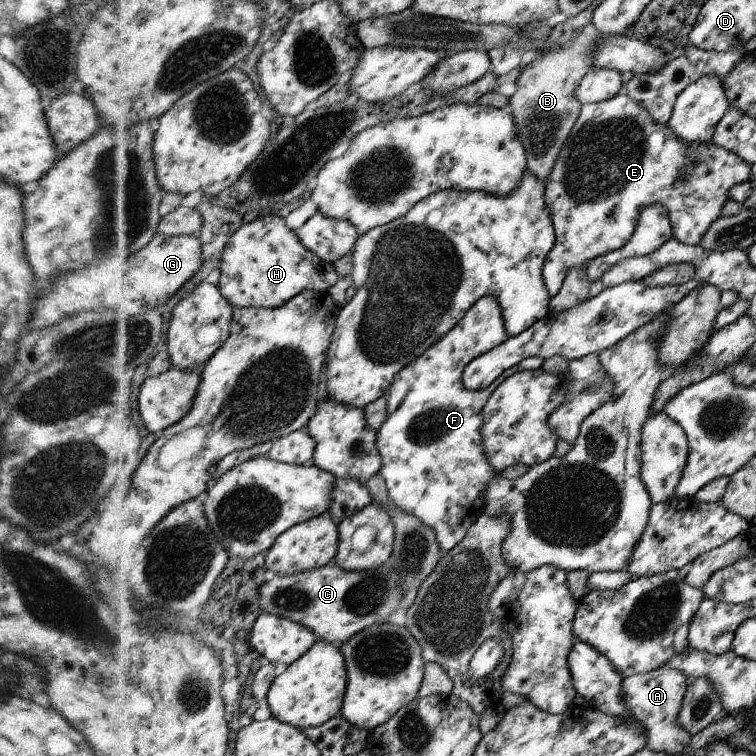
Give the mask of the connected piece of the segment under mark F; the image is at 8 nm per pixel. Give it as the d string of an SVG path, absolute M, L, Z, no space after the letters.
M494 296L480 298L454 329L406 366L396 376L394 384L387 389L387 415L378 430L379 453L383 457L383 468L379 473L395 505L408 514L417 516L434 530L443 554L454 549L467 536L479 516L484 514L484 492L487 492L487 486L495 480L495 474L500 474L491 465L483 447L482 417L483 410L491 394L499 388L500 381L480 391L472 391L463 382L463 373L474 358L507 340L509 336L502 316L498 299Z

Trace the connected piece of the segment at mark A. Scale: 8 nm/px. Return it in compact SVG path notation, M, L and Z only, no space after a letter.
M666 665L660 669L650 670L646 674L623 678L625 701L634 718L647 732L647 749L666 754L680 754L690 744L690 732L679 724L679 714L682 712L683 698L688 691L689 681L683 671L670 669Z

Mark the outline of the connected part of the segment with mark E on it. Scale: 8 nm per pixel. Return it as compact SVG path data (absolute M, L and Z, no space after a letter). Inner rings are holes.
M622 92L622 94L610 98L608 101L582 105L579 119L575 123L575 127L571 131L567 143L563 146L562 152L559 154L559 160L556 161L551 181L547 182L548 206L552 206L552 220L555 226L555 247L552 249L552 258L548 258L548 266L543 267L543 282L548 282L550 296L554 299L559 294L563 283L567 279L567 275L576 266L586 267L588 262L595 261L596 258L603 257L606 254L612 253L614 250L623 249L634 236L635 230L638 228L639 218L643 216L644 210L648 206L664 206L668 210L673 238L675 240L686 245L700 245L703 241L704 234L720 218L722 208L724 208L725 202L730 198L731 190L750 179L751 166L750 163L745 163L739 155L736 155L732 151L729 152L726 148L717 146L715 143L708 144L708 146L700 145L698 148L696 148L696 145L688 146L668 125L655 122L651 118L651 115L634 99L629 98L626 93Z

